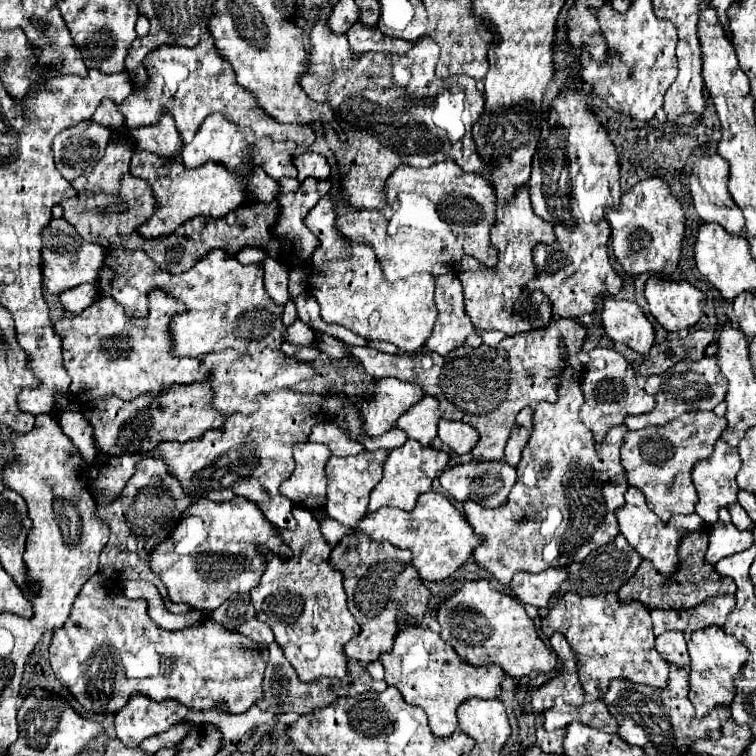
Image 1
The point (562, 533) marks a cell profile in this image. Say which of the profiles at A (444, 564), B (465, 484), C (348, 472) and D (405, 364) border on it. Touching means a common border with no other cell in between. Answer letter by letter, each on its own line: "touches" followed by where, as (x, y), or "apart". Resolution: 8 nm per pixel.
A: touches (474, 533)
B: touches (498, 506)
C: apart
D: touches (558, 371)

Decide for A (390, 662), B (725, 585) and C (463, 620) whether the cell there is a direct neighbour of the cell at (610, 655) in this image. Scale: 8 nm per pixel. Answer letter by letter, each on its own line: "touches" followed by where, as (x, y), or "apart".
A: apart
B: touches (632, 599)
C: touches (541, 634)

